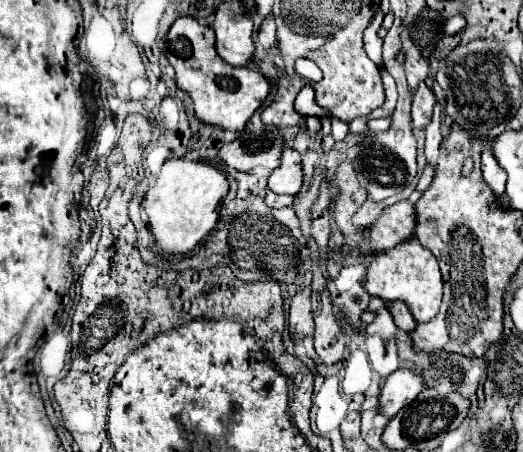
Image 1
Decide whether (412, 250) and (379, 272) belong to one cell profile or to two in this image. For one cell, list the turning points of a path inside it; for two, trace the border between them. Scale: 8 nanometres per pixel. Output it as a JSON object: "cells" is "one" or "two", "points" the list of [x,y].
{"cells":"one","points":[[401,254]]}

